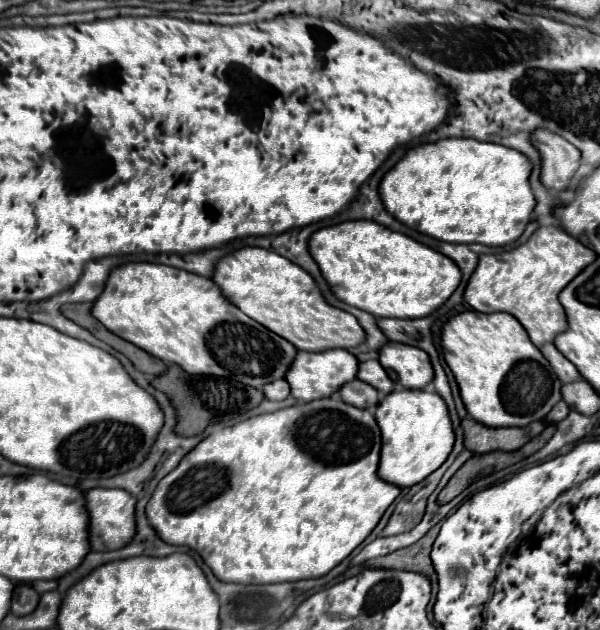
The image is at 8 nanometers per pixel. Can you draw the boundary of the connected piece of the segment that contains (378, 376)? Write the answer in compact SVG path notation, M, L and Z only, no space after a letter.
M368 360L368 362L360 362L358 368L358 378L372 384L380 394L388 396L394 390L394 382L388 376L388 372L380 366L378 360Z

